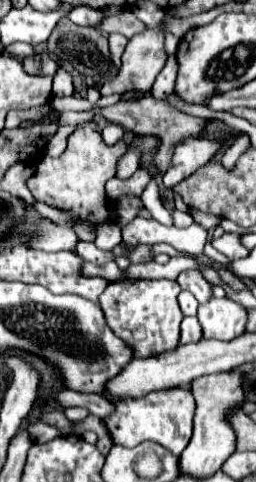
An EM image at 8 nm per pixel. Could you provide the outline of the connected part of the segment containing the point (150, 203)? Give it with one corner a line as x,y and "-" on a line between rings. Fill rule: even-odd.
151,173
149,185
145,187
145,191
143,191
143,195
141,195
141,201
143,201
143,207
149,209
151,215
153,215
159,223
163,223
163,225
171,225
171,223
173,223
171,213
163,207
161,199
159,199
159,183
157,183
157,179
155,179
153,173

